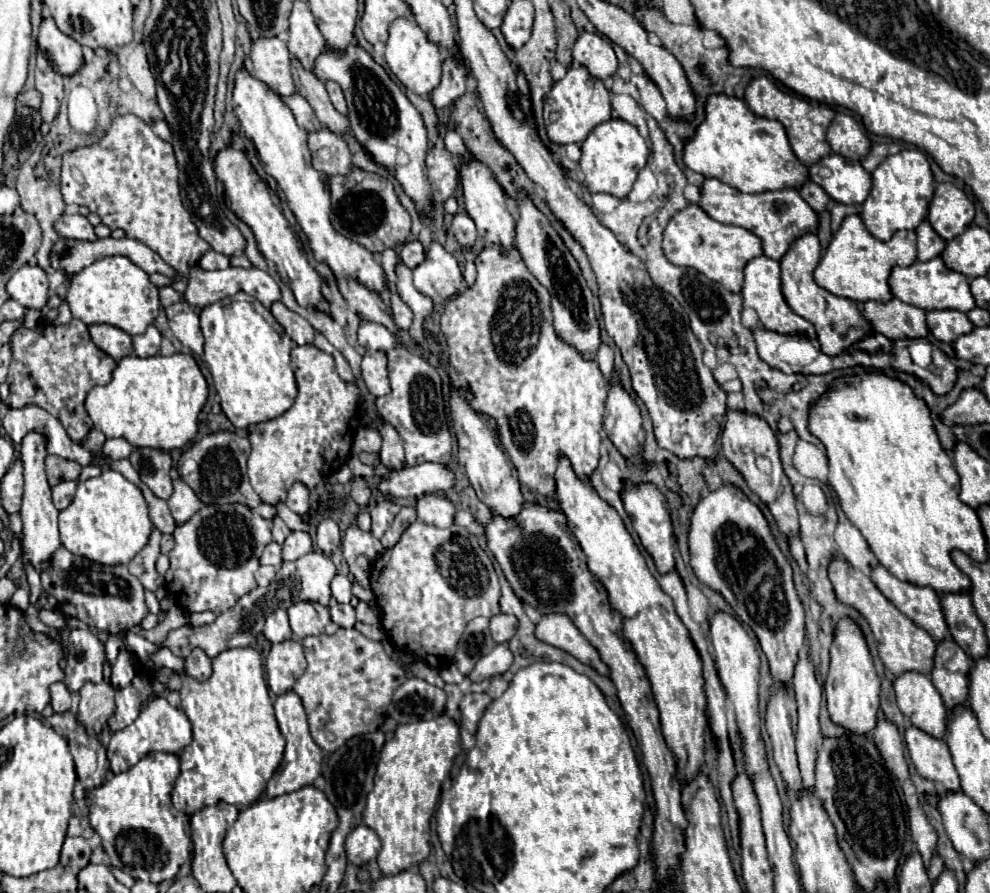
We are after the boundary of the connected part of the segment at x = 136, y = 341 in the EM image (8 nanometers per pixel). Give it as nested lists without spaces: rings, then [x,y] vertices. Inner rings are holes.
[[[150,324],[144,334],[138,334],[132,338],[132,346],[134,346],[136,356],[140,356],[140,358],[156,356],[160,350],[160,340],[162,340],[160,332]]]

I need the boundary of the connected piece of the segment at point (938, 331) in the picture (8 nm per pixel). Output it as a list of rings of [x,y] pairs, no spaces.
[[[930,310],[926,312],[928,328],[940,342],[954,342],[958,336],[972,332],[974,324],[958,310]]]

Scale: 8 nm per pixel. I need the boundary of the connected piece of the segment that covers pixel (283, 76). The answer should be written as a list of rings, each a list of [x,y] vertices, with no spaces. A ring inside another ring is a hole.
[[[272,36],[252,40],[250,58],[254,64],[254,76],[266,82],[280,96],[290,96],[296,92],[292,74],[290,74],[290,52],[288,46]]]

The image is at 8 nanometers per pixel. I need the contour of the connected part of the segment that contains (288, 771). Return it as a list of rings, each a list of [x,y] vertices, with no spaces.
[[[292,690],[286,692],[286,694],[282,694],[282,696],[278,696],[276,702],[274,702],[274,710],[276,710],[276,720],[278,720],[280,732],[286,738],[286,750],[284,750],[284,758],[282,758],[280,768],[268,780],[266,794],[270,798],[282,796],[282,794],[288,794],[288,792],[300,790],[302,786],[312,784],[320,776],[320,766],[322,766],[322,750],[320,750],[320,746],[310,736],[306,710],[302,706],[300,696],[296,696],[296,692],[292,692]]]

